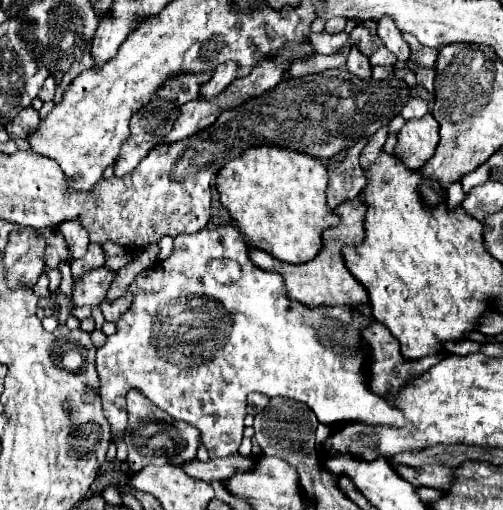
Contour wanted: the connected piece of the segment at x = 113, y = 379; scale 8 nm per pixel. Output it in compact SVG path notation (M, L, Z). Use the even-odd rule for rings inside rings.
M218 226L218 228L204 228L196 234L184 234L174 238L174 250L166 260L158 260L154 262L152 268L146 268L144 272L140 272L136 276L136 280L128 286L128 292L132 294L132 302L130 308L120 316L120 320L116 322L116 334L108 336L106 344L102 348L98 348L96 352L96 372L100 378L100 398L102 398L102 408L104 408L104 416L110 424L110 442L116 444L120 438L124 438L126 432L126 420L128 420L128 412L126 412L126 394L134 388L138 390L142 396L146 396L150 402L154 402L156 406L160 406L164 412L168 412L172 418L176 420L184 420L192 426L196 426L202 432L202 442L210 454L210 458L224 458L230 456L234 452L238 452L238 446L242 442L242 430L245 428L244 419L247 416L246 396L250 392L260 392L266 396L286 396L290 400L298 400L308 404L308 408L318 416L318 420L322 424L340 424L340 422L356 422L362 420L366 424L390 424L390 426L404 426L404 414L396 408L392 408L382 396L374 394L368 388L368 376L366 376L366 354L368 350L364 348L364 342L360 340L360 330L370 324L370 318L360 316L356 310L352 310L350 306L314 306L308 308L300 302L294 302L286 296L284 292L284 280L278 272L266 272L256 268L250 258L248 258L248 244L244 240L244 236L234 228L234 226ZM216 258L230 258L236 260L240 264L242 276L240 280L232 282L232 284L220 284L212 272L210 272L210 262Z

